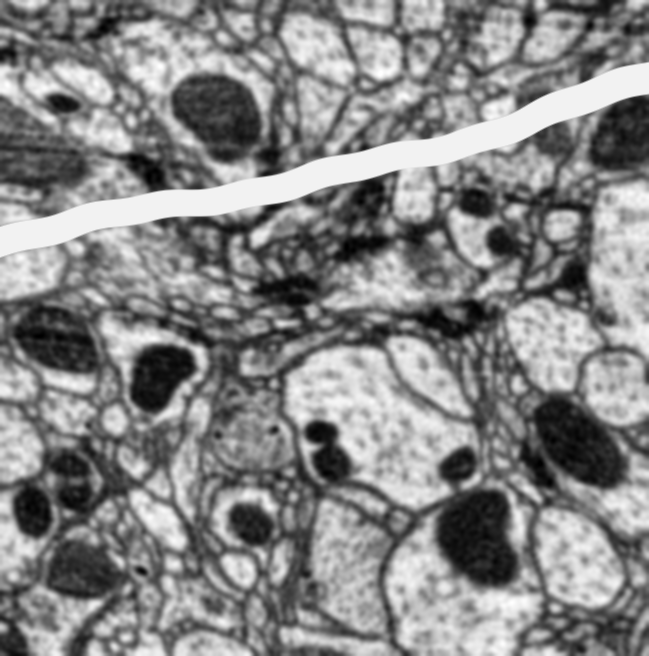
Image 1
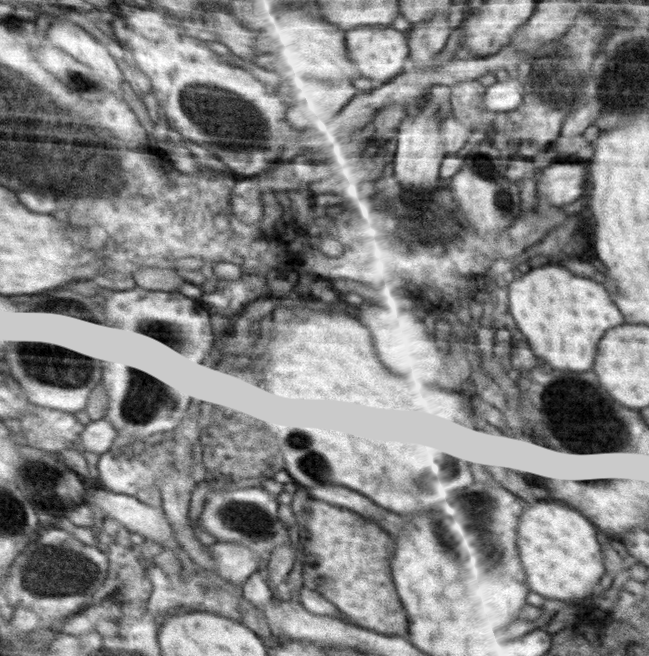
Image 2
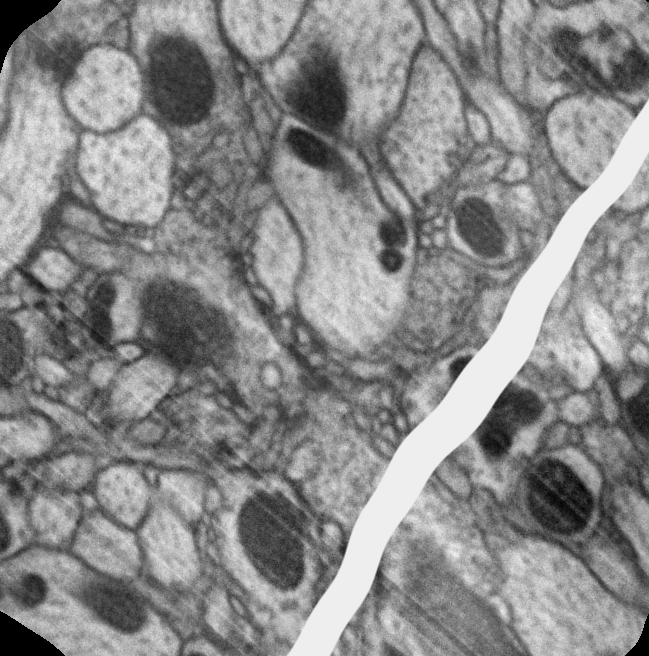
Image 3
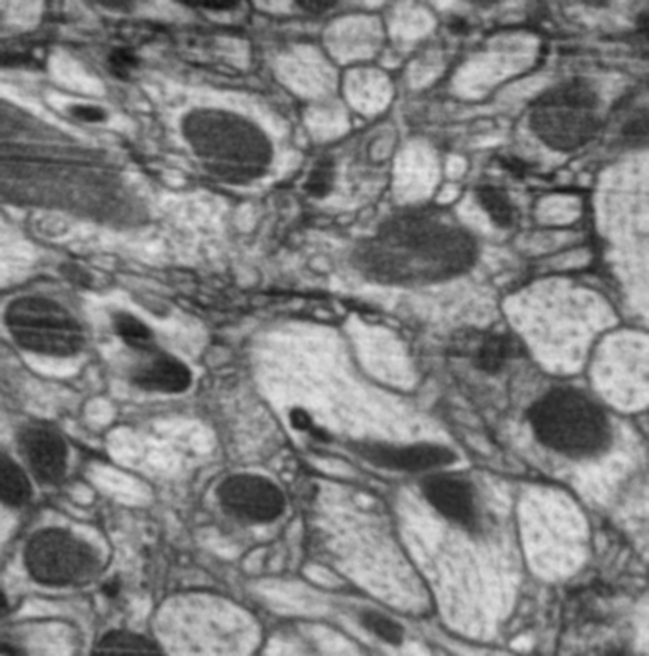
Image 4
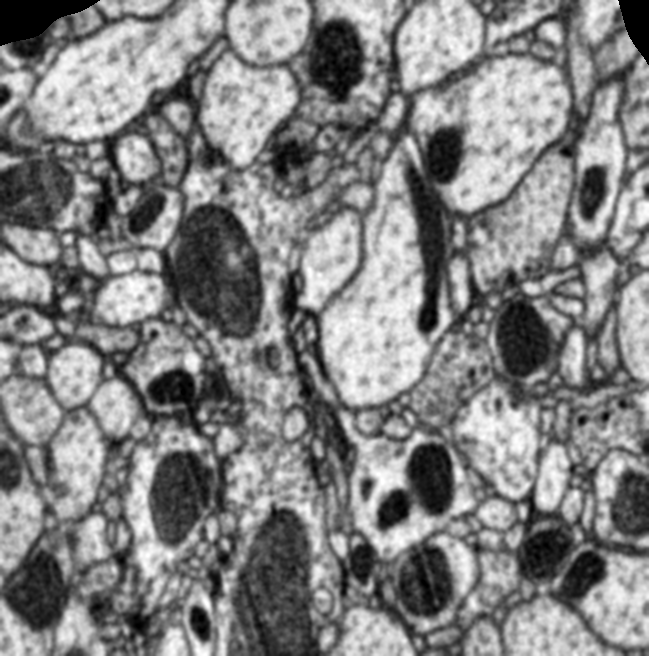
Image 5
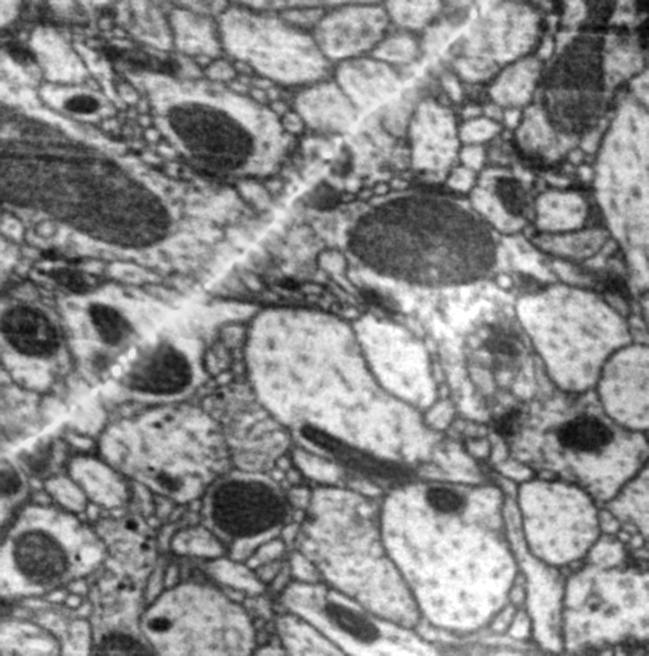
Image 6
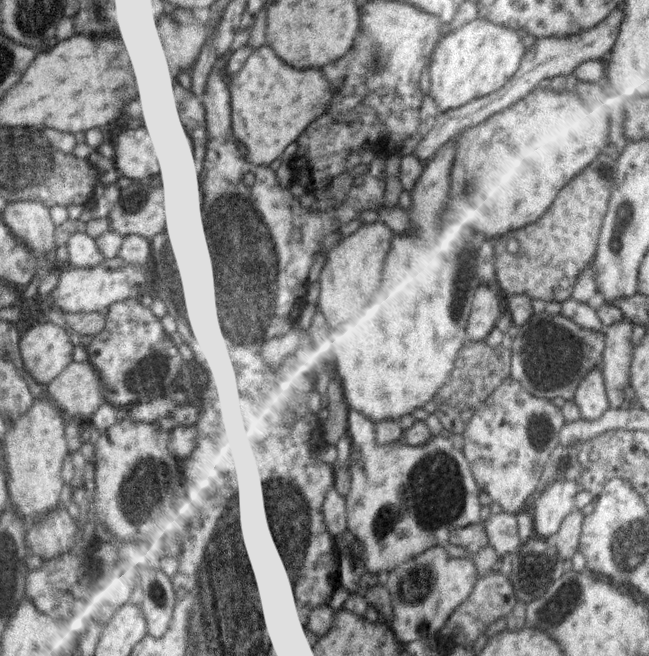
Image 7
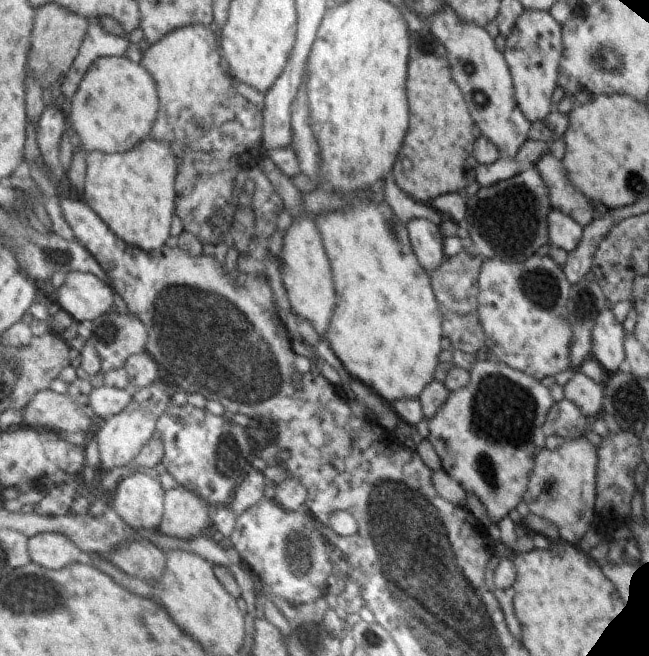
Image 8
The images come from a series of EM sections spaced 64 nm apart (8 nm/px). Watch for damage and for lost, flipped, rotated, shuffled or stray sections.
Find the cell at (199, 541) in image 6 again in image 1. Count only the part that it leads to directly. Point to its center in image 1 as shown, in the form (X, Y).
(241, 572)

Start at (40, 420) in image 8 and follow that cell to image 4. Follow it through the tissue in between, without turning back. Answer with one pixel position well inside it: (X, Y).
(512, 100)

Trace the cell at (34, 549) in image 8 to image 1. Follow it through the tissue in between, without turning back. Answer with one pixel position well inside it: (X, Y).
(422, 7)

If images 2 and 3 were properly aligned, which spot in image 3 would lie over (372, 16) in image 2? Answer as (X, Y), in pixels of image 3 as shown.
(105, 526)

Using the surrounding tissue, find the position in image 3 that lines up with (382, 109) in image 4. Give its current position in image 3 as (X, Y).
(122, 467)

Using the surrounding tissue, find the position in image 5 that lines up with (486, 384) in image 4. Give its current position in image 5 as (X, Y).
(325, 143)

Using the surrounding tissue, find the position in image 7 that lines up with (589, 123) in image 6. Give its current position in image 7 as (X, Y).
(46, 141)

